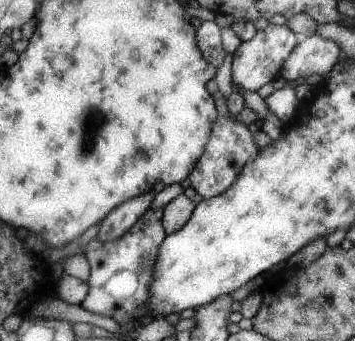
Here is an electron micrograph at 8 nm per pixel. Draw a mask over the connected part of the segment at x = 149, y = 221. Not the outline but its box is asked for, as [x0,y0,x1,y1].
[79,208,165,324]

